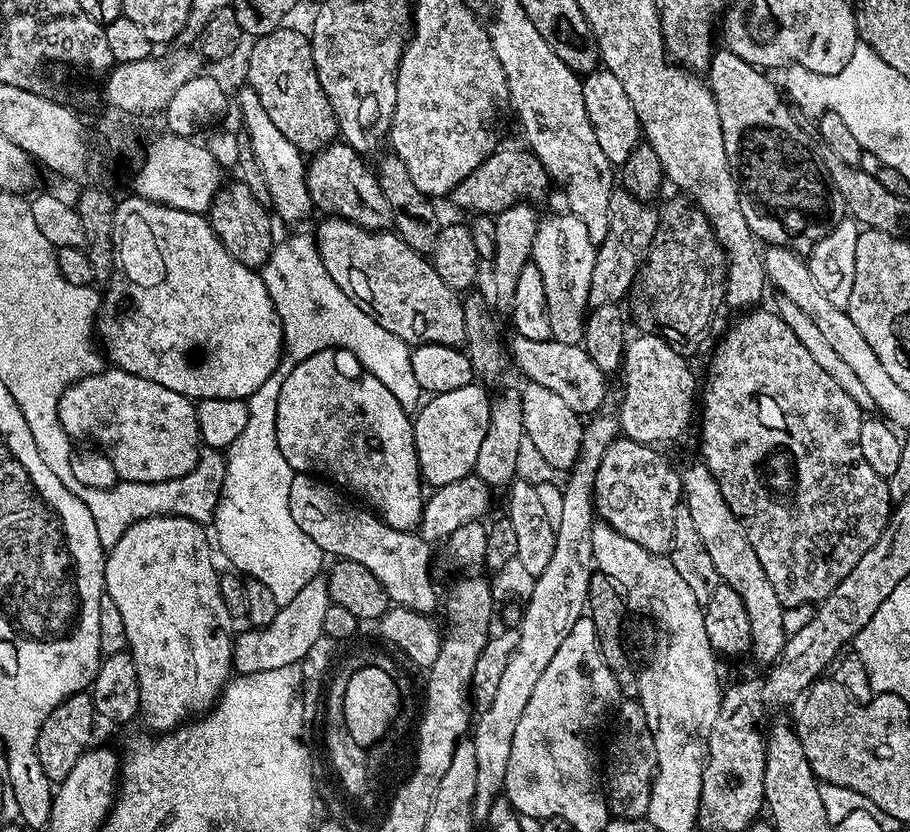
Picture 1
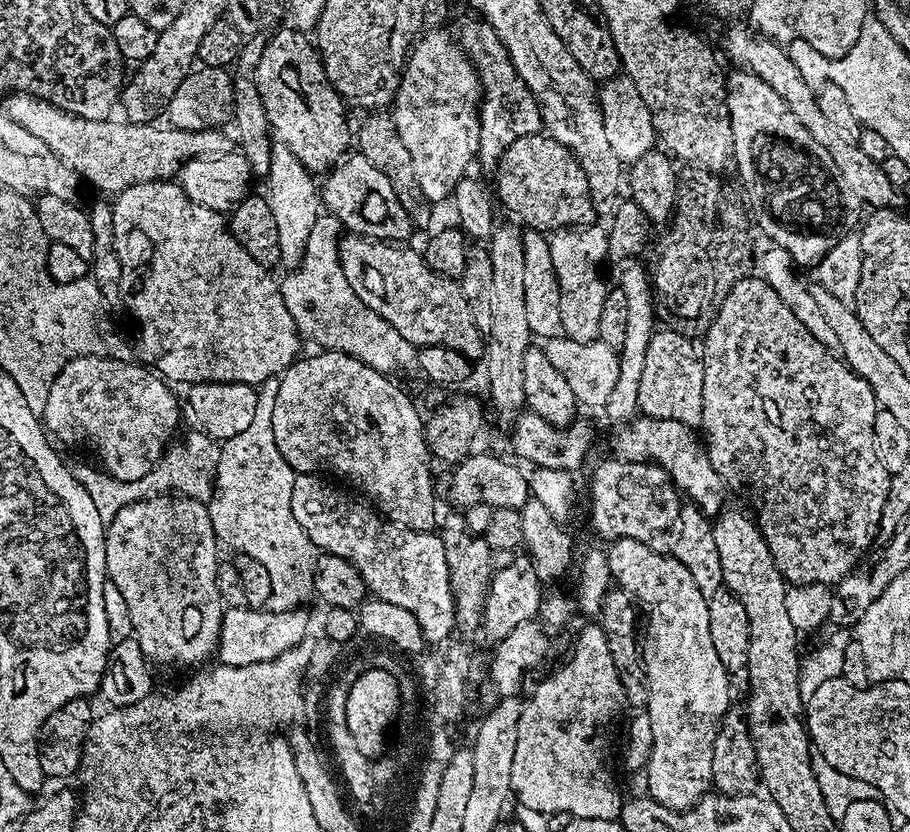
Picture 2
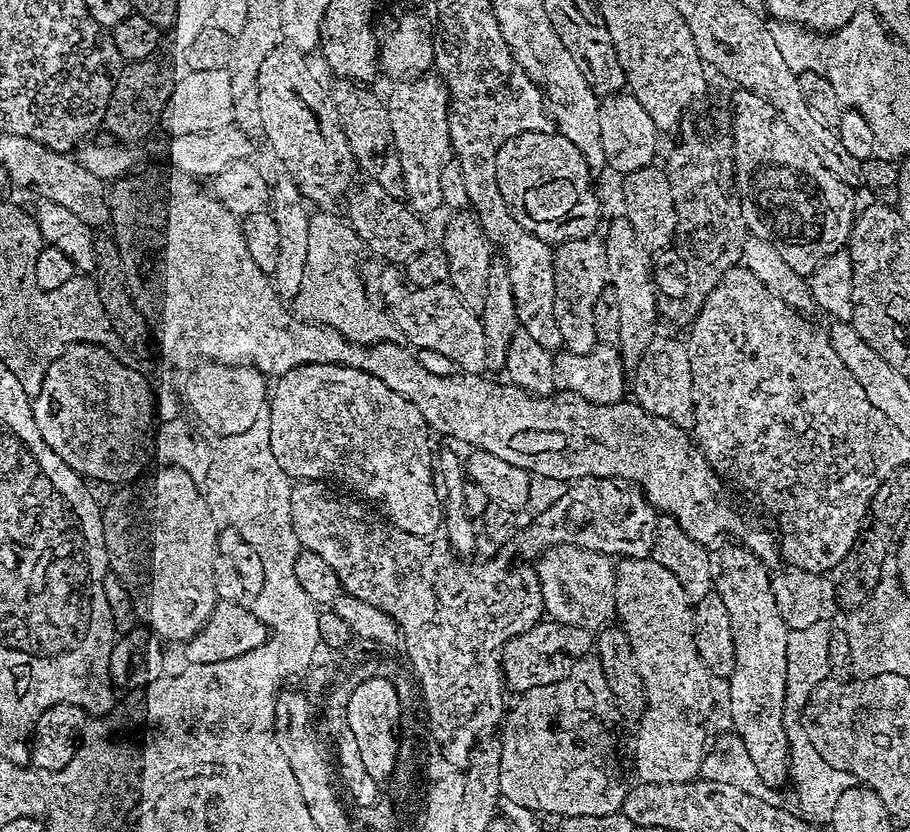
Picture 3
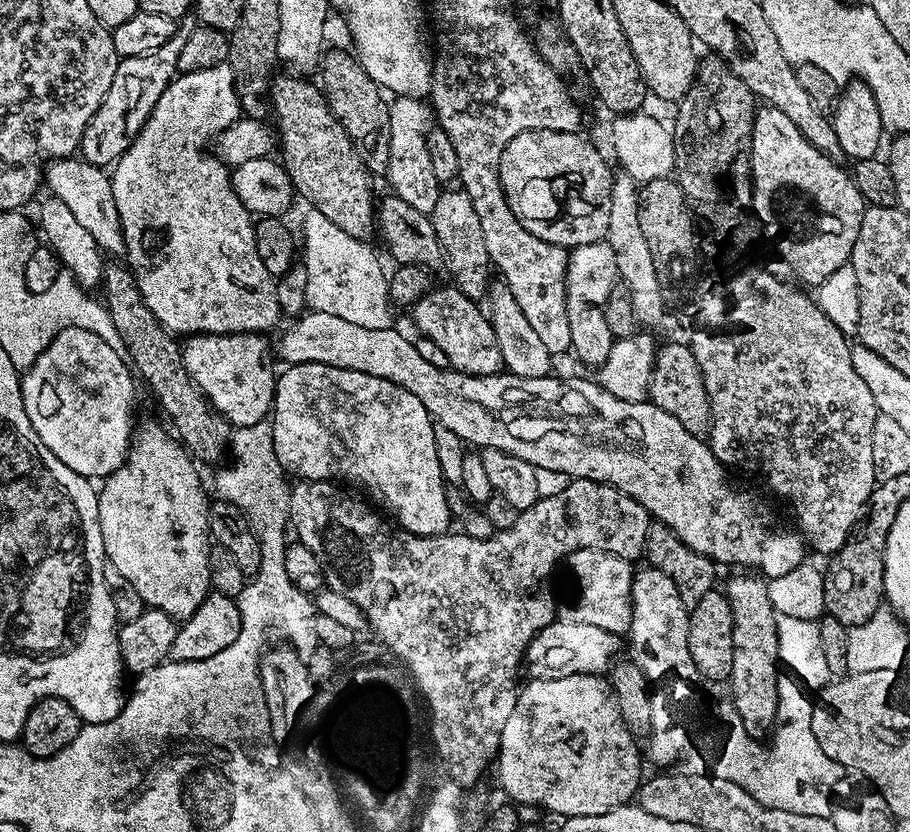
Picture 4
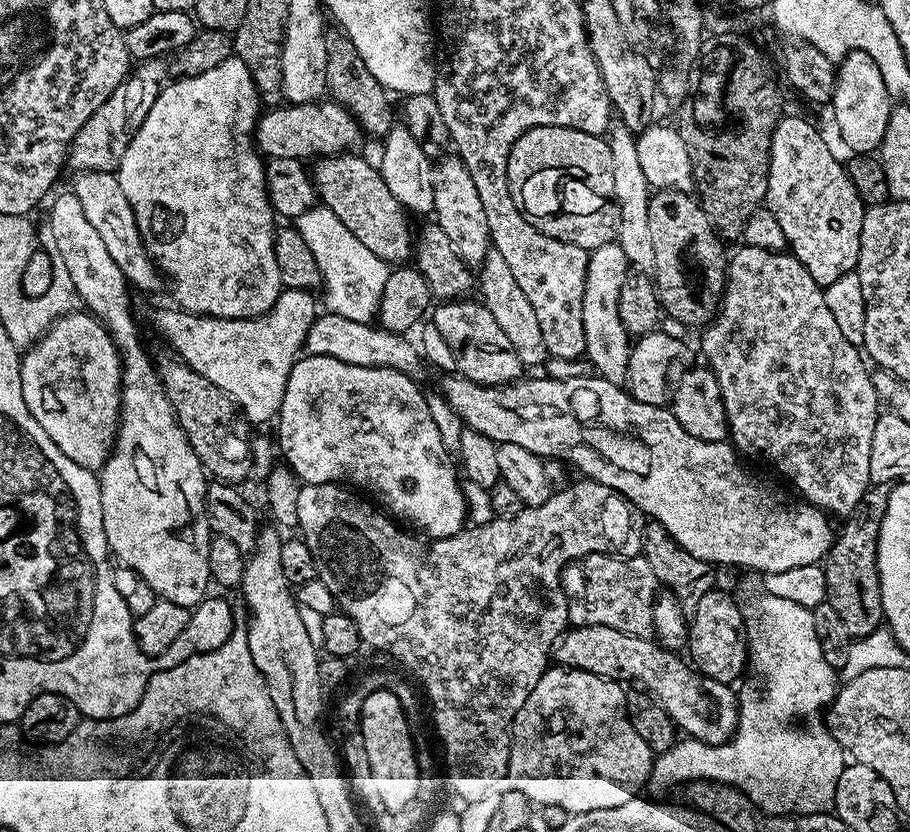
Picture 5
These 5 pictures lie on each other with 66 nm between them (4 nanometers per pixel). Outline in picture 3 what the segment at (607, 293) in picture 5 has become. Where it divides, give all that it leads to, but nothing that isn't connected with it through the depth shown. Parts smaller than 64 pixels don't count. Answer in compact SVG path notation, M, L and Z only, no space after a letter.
M596 238L566 241L555 249L554 255L556 258L556 325L564 339L563 347L574 354L593 352L598 346L596 338L596 304L600 300L602 290L609 283L605 245Z

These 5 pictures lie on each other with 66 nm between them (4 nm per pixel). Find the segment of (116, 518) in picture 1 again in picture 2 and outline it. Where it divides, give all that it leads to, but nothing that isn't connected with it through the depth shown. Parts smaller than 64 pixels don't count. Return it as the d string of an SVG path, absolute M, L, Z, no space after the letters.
M199 429L193 430L183 438L182 442L170 444L164 452L164 458L156 463L154 470L150 470L146 478L140 478L135 482L122 482L95 467L92 469L86 466L82 470L77 469L75 476L96 504L100 518L110 522L126 505L160 495L181 494L204 503L211 500L213 486L216 484L218 461L221 457L221 443Z

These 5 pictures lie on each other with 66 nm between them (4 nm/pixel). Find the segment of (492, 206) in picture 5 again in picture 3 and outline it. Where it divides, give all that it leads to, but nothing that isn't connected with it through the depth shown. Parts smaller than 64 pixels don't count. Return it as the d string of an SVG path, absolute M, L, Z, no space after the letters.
M501 207L499 211L497 216L489 218L488 225L484 224L482 229L491 243L504 251L501 253L510 270L519 327L540 346L549 350L559 349L564 339L556 325L556 258L553 245L518 226L508 208Z

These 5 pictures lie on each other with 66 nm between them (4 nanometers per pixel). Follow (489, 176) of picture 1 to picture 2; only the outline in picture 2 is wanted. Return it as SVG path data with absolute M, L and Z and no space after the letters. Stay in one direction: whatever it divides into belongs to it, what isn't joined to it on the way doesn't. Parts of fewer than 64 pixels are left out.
M546 134L518 138L518 142L509 146L496 163L494 175L495 199L500 199L506 211L513 212L532 230L538 226L554 226L560 230L560 222L578 220L576 216L586 212L586 204L594 204L586 202L588 184L575 159L568 149Z

